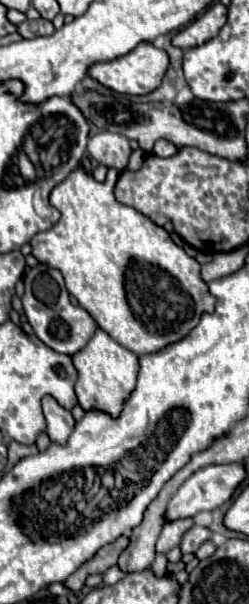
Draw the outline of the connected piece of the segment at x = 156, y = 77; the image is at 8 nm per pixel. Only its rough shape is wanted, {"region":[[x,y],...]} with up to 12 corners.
{"region":[[143,42],[89,74],[121,94],[161,84],[169,54]]}

